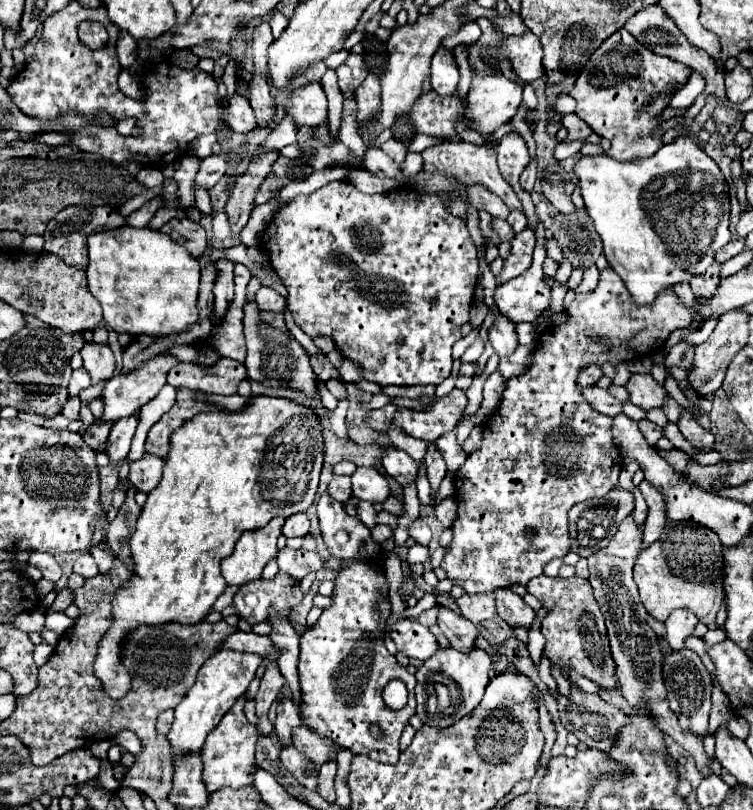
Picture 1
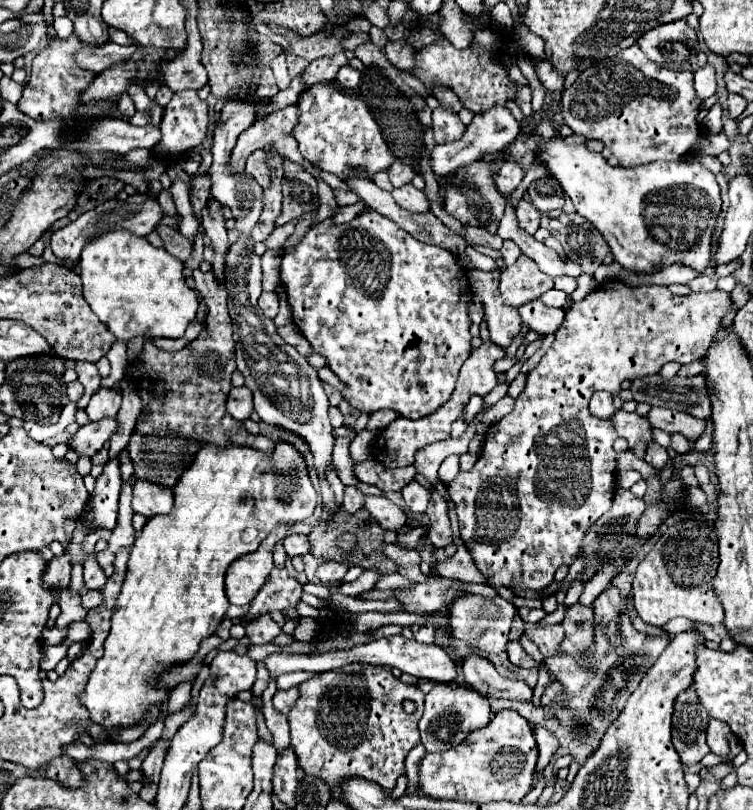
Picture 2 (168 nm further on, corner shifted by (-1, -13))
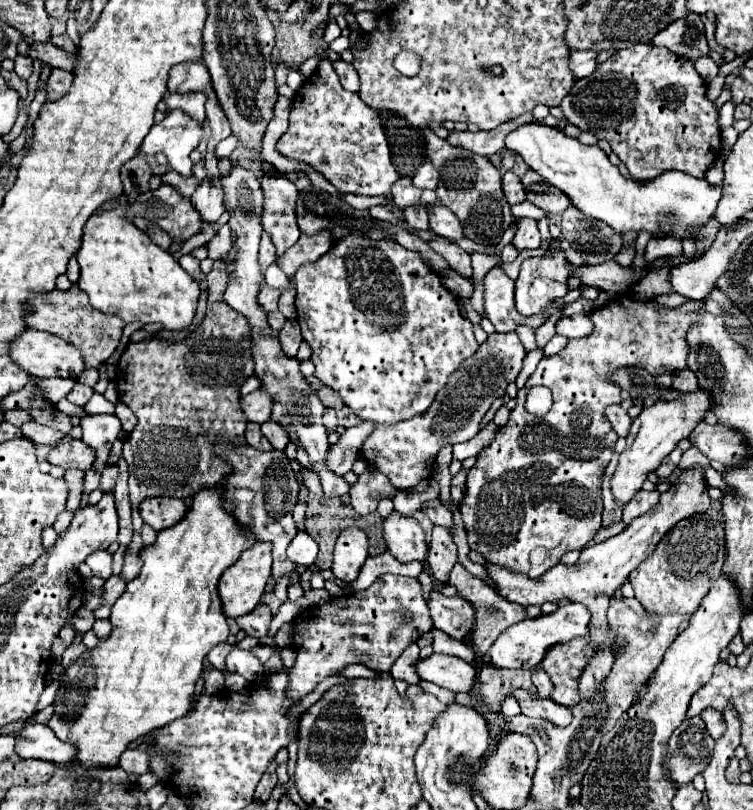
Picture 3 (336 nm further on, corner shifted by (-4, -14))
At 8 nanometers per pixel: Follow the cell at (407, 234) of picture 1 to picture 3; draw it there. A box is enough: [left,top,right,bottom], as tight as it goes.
[294,234,478,424]

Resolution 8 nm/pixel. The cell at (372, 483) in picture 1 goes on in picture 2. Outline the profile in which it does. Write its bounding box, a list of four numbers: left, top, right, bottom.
[365,497,407,531]

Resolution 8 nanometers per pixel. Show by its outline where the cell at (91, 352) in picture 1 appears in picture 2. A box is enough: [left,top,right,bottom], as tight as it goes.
[85,389,121,421]

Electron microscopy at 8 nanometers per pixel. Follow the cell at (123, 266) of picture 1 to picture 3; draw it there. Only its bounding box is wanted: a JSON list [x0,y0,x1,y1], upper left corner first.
[78,196,200,332]

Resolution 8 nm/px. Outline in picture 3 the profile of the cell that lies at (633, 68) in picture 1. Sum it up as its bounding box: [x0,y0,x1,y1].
[560,44,722,180]

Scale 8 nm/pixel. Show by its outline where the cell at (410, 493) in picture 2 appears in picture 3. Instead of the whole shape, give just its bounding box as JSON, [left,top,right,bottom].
[422,506,452,528]

